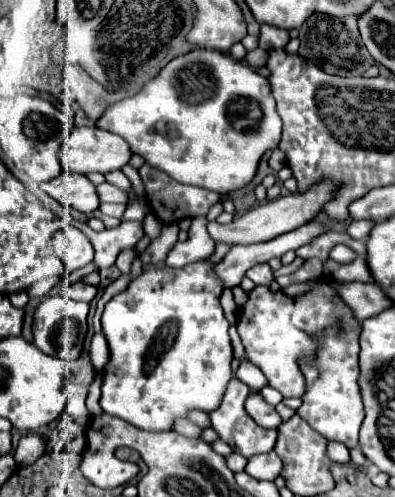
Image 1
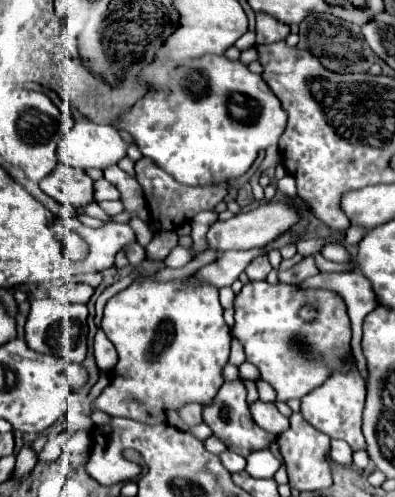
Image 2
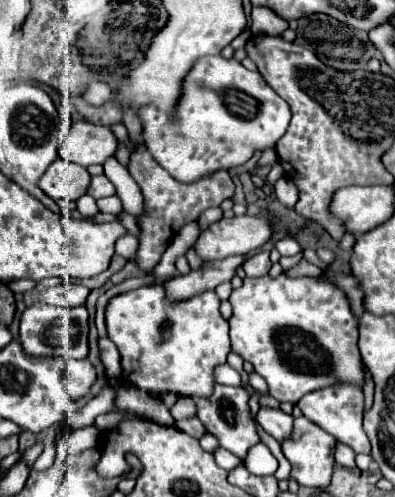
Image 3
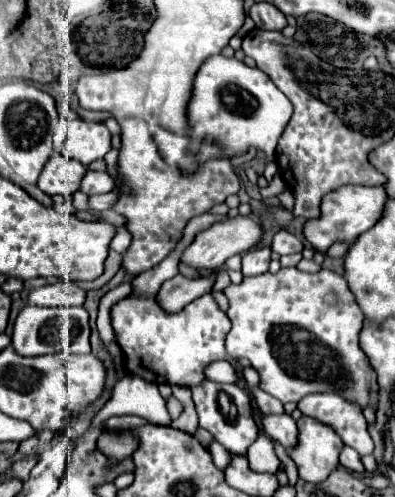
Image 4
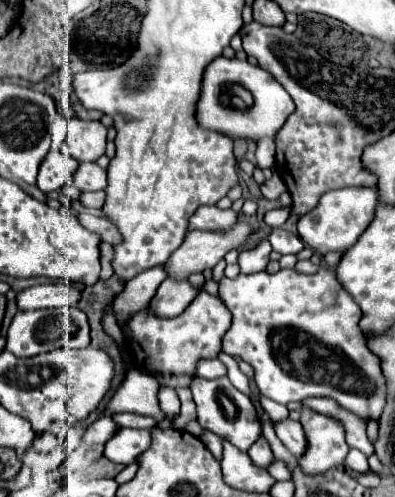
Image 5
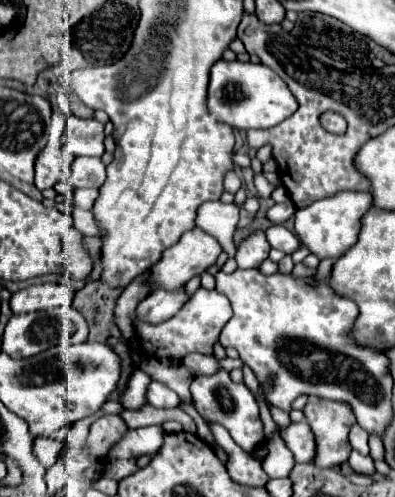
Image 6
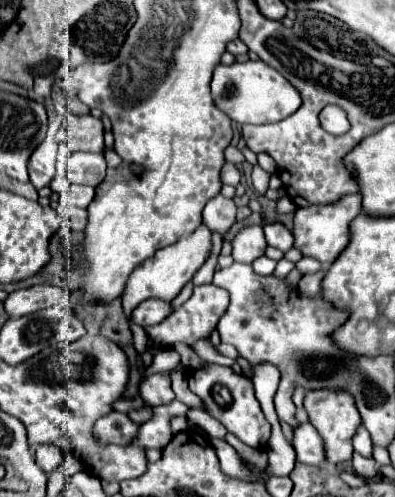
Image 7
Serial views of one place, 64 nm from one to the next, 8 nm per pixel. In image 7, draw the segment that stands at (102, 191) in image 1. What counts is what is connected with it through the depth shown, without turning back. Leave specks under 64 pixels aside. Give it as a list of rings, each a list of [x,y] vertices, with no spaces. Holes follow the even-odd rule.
[[[74,152],[70,156],[70,182],[98,186],[106,176],[106,160],[104,154],[94,152]]]

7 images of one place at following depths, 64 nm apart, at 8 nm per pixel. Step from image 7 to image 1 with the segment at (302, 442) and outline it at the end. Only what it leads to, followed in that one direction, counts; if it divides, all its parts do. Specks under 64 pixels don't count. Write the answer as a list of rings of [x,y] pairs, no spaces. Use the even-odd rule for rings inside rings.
[[[252,392],[252,394],[248,396],[248,400],[246,400],[246,412],[252,416],[252,420],[254,420],[258,426],[276,430],[276,428],[282,424],[282,418],[280,418],[280,414],[276,412],[276,408],[270,406],[268,402],[264,402],[258,392]]]

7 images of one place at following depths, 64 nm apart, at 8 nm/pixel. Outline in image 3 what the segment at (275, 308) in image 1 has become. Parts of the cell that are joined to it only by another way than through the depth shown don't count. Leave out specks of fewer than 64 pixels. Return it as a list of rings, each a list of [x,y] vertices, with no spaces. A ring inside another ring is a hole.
[[[282,272],[278,278],[260,276],[244,278],[240,288],[230,294],[232,318],[230,318],[230,342],[232,352],[240,354],[254,370],[266,380],[268,394],[278,402],[296,404],[304,394],[336,384],[364,386],[364,362],[358,352],[358,318],[350,308],[350,300],[342,288],[324,276],[300,276],[292,278]]]

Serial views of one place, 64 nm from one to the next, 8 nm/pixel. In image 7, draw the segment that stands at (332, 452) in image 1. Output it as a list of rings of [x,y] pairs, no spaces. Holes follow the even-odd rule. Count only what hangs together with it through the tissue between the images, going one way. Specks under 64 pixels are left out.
[[[354,454],[352,458],[352,466],[354,466],[354,472],[366,480],[372,480],[378,476],[378,468],[376,468],[376,462],[370,460],[370,458],[364,458],[360,454]]]

